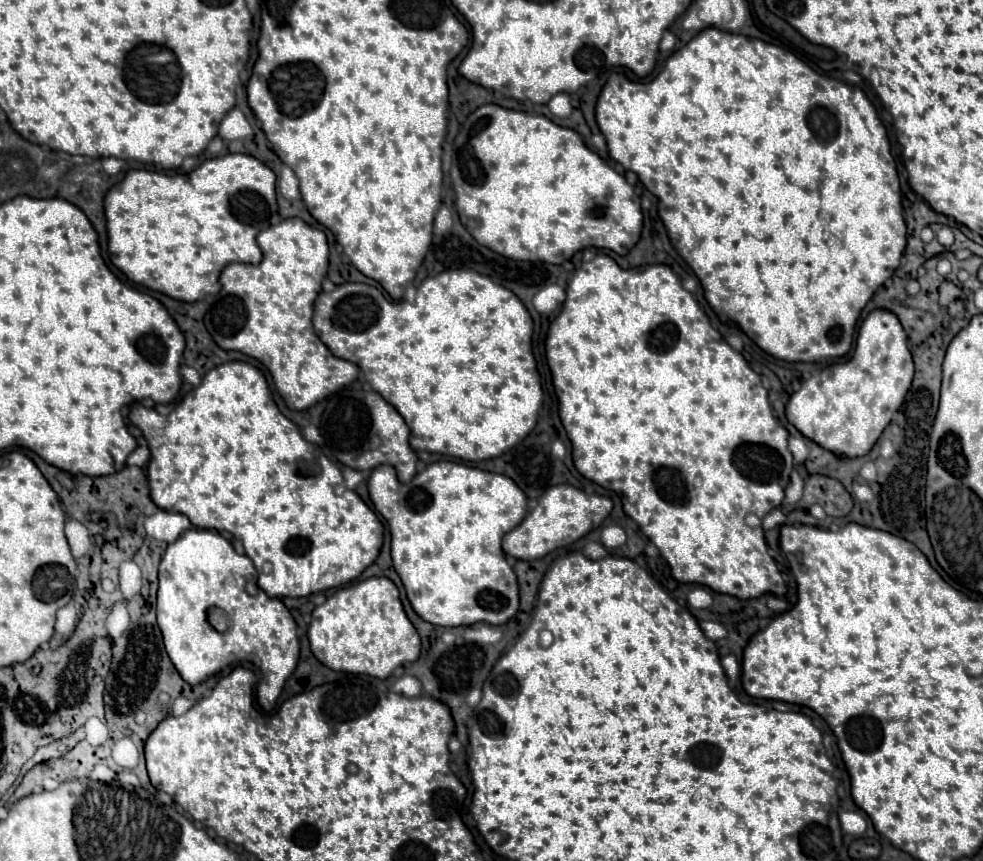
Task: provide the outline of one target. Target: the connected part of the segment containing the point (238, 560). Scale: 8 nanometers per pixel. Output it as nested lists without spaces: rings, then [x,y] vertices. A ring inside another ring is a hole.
[[[192,527],[186,533],[182,533],[174,543],[168,545],[168,549],[160,561],[160,571],[158,571],[160,587],[158,587],[156,613],[158,613],[158,625],[162,631],[170,661],[174,663],[174,667],[178,669],[178,673],[182,675],[182,679],[186,683],[198,685],[198,683],[206,681],[210,675],[216,675],[218,669],[224,669],[238,661],[252,661],[262,673],[258,693],[256,693],[258,705],[270,713],[276,707],[276,699],[278,699],[286,679],[296,669],[298,655],[300,655],[300,643],[298,643],[298,635],[296,635],[296,621],[280,599],[274,599],[274,597],[268,599],[262,593],[258,597],[258,595],[250,595],[246,591],[248,581],[252,581],[254,577],[256,577],[256,569],[248,555],[236,553],[234,545],[228,539],[224,539],[218,531]],[[208,607],[220,607],[232,617],[232,627],[226,633],[218,633],[208,623],[208,619],[206,619]]]

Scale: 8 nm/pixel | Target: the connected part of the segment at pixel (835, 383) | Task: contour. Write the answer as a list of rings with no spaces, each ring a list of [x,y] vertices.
[[[874,309],[860,325],[856,351],[848,361],[834,363],[802,383],[788,405],[788,421],[808,439],[836,455],[866,455],[892,415],[904,403],[914,377],[914,361],[900,319],[888,309]]]

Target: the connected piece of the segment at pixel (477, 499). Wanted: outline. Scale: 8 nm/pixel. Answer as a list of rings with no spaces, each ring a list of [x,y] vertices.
[[[438,461],[428,465],[410,483],[400,483],[392,465],[380,465],[372,471],[368,489],[376,511],[390,525],[394,569],[406,587],[414,611],[424,621],[442,627],[474,625],[480,621],[504,625],[516,615],[520,587],[514,569],[506,561],[502,537],[524,519],[528,499],[510,477],[454,461]]]

